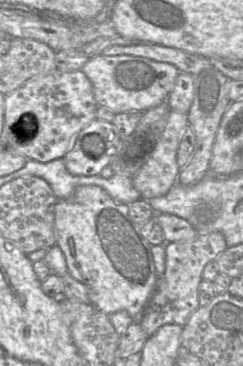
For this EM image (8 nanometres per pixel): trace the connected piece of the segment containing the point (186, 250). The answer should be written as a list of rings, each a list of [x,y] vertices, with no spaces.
[[[220,232],[198,234],[194,239],[166,243],[166,269],[157,280],[156,288],[139,322],[148,337],[166,324],[185,326],[189,317],[200,307],[199,285],[205,266],[214,261],[227,248]]]

